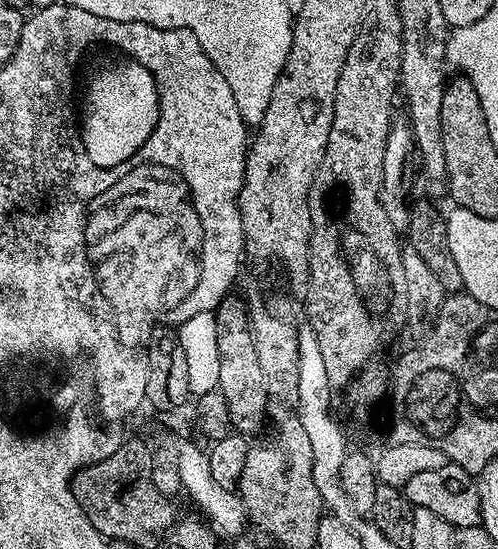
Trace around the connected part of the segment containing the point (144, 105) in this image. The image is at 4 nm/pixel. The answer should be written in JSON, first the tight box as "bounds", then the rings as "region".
{"bounds":[81,61,159,167],"region":[[[134,61],[126,62],[115,63],[112,67],[105,68],[88,85],[87,100],[84,103],[82,100],[81,103],[83,148],[89,161],[93,161],[93,165],[116,167],[129,161],[129,157],[133,157],[133,153],[137,153],[137,149],[141,149],[141,145],[145,145],[145,141],[151,136],[159,120],[159,86],[153,81],[149,69],[145,69],[143,65]]]}

